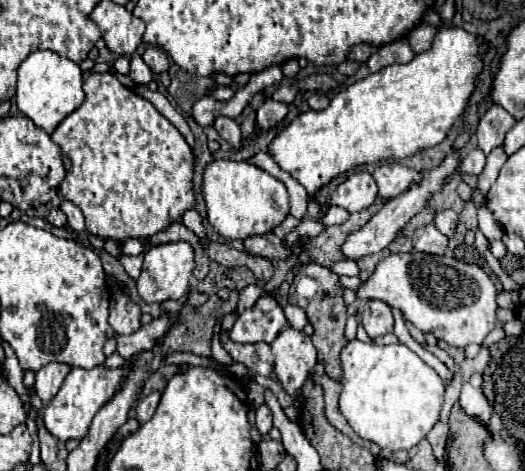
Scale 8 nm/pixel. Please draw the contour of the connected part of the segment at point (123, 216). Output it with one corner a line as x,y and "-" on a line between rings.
110,72
88,74
84,80
84,94
84,104
58,124
52,132
52,140
62,148
66,168
60,192
82,210
88,234
118,244
130,238
146,242
174,222
182,222
184,212
192,210
196,204
192,188
194,156
182,134
146,98
122,86

